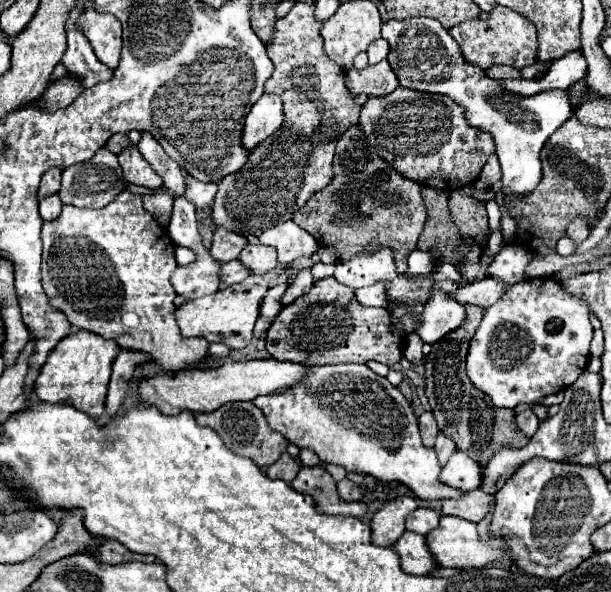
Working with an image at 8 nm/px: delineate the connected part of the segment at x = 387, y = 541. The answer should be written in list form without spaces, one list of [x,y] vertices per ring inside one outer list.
[[[398,497],[388,501],[372,519],[372,535],[374,543],[382,547],[392,547],[402,533],[406,531],[404,521],[406,517],[416,509],[416,499],[414,497]]]

